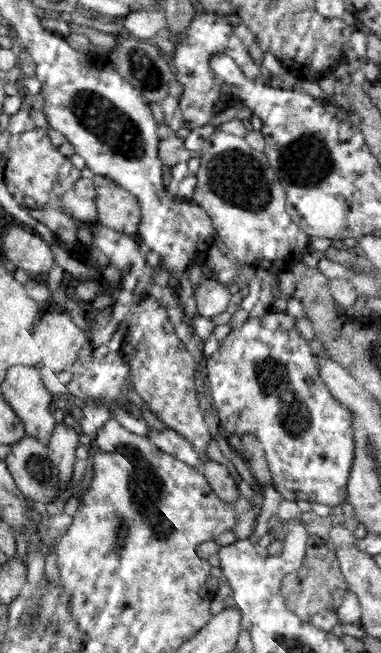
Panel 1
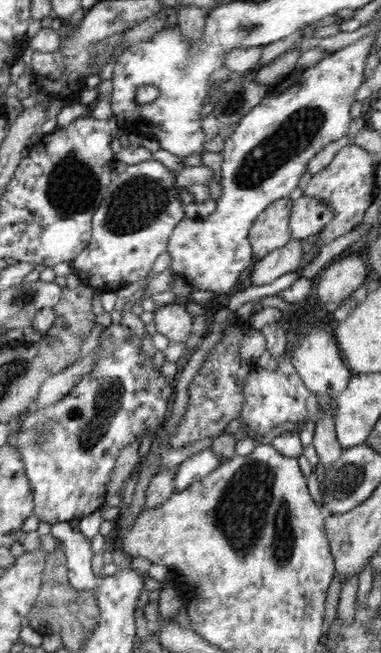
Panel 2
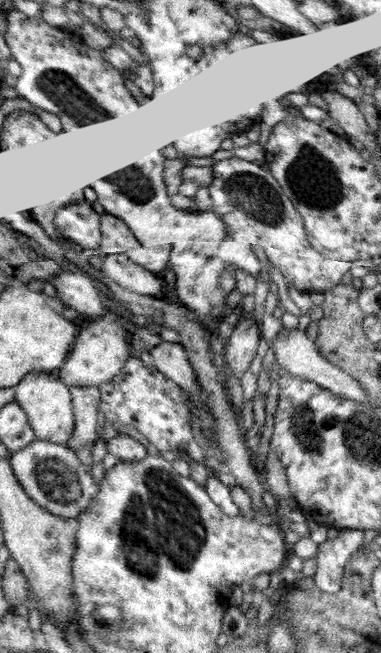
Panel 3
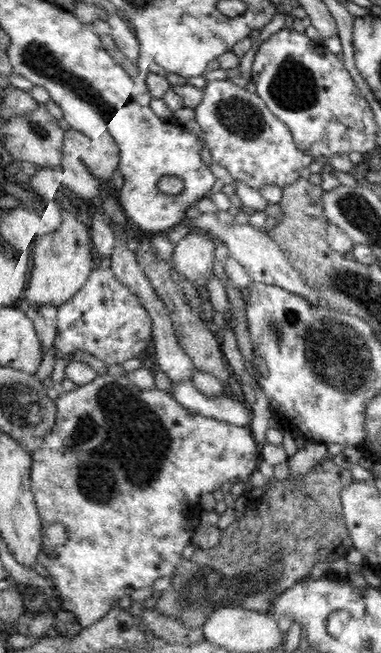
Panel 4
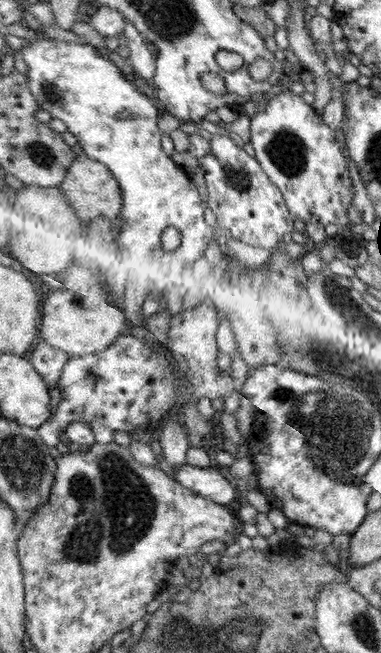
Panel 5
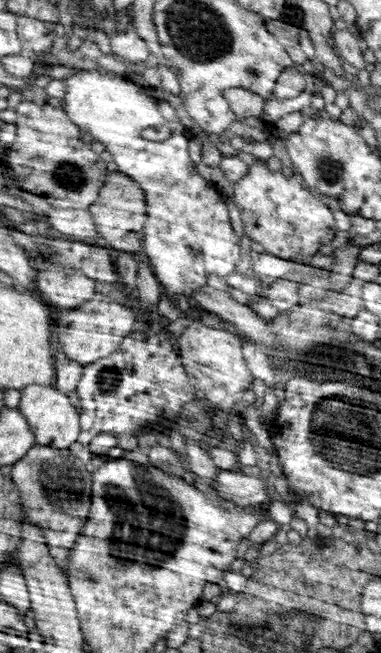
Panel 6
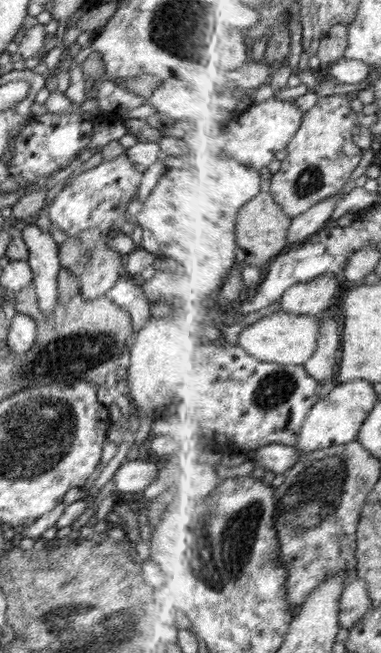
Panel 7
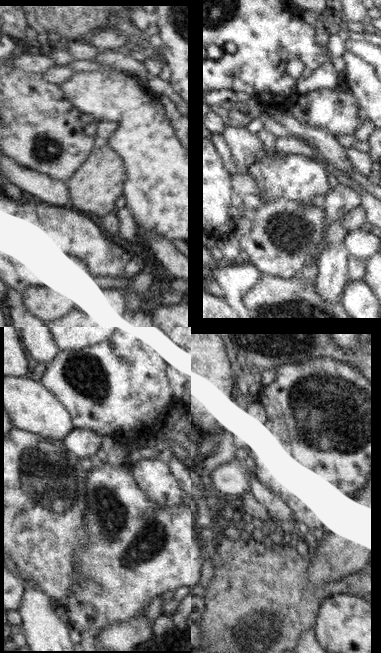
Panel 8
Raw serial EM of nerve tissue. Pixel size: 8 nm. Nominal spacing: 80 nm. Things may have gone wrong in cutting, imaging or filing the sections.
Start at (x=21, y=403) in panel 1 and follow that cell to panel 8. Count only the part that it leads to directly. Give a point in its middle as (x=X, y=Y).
(x=35, y=407)

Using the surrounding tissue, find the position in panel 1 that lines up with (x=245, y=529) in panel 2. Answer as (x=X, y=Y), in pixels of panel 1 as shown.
(x=158, y=530)

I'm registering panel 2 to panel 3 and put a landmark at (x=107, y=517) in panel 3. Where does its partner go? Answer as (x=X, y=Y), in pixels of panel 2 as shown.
(x=305, y=518)

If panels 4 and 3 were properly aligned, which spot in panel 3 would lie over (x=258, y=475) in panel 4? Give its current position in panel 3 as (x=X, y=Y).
(x=288, y=568)

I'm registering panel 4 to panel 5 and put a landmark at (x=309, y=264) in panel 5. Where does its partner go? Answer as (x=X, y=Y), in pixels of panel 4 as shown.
(x=331, y=188)

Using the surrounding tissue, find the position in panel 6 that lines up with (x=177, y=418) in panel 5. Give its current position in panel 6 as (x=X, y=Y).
(x=191, y=416)

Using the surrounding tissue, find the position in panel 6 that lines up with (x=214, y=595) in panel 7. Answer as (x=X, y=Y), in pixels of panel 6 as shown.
(x=151, y=576)

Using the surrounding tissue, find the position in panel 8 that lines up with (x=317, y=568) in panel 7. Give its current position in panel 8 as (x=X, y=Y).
(x=33, y=544)

